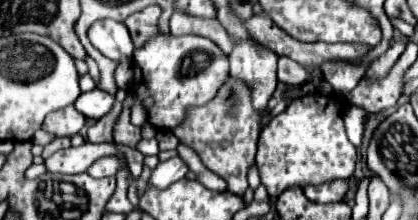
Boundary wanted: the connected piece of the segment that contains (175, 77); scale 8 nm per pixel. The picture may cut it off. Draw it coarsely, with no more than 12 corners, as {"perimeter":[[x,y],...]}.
{"perimeter":[[153,36],[113,132],[135,147],[133,95],[149,124],[173,130],[211,102],[229,56],[203,36]]}

